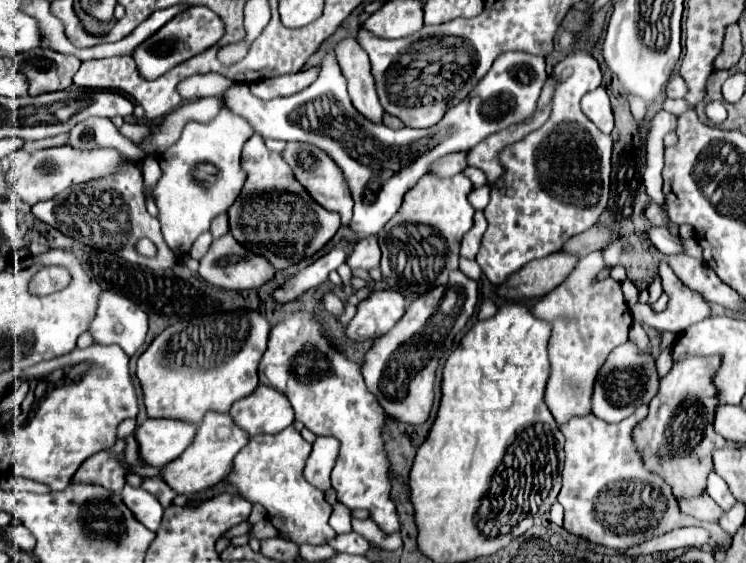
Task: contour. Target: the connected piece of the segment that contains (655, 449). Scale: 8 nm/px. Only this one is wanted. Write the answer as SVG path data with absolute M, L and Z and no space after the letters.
M682 356L668 376L660 380L658 394L650 400L648 416L634 428L634 444L636 450L642 452L646 468L670 484L676 500L704 494L706 478L712 472L712 452L726 446L726 440L712 428L714 410L718 406L718 392L712 386L712 376L718 366L718 356Z

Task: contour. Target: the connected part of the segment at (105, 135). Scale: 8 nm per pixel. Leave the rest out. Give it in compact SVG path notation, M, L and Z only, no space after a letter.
M92 116L92 118L86 118L84 122L76 124L70 130L68 144L72 148L80 148L80 150L116 148L118 152L122 152L126 158L130 158L134 162L136 160L140 162L144 158L144 152L140 148L136 148L136 144L132 144L130 138L122 136L110 118L100 118L100 116Z

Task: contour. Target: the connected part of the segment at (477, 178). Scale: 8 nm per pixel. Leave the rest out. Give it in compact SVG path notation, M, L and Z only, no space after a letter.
M466 166L466 168L462 170L462 174L466 174L466 176L472 180L472 184L474 184L474 186L482 186L482 184L486 184L486 174L484 174L480 168Z

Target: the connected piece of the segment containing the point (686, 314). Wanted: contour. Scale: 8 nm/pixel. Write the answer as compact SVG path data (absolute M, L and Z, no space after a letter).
M660 262L660 278L662 278L663 291L668 295L668 306L664 312L656 314L650 306L638 306L634 304L632 316L638 324L648 324L656 330L668 330L668 332L682 332L694 322L706 320L714 314L712 306L704 300L702 294L696 290L690 290L666 264Z

